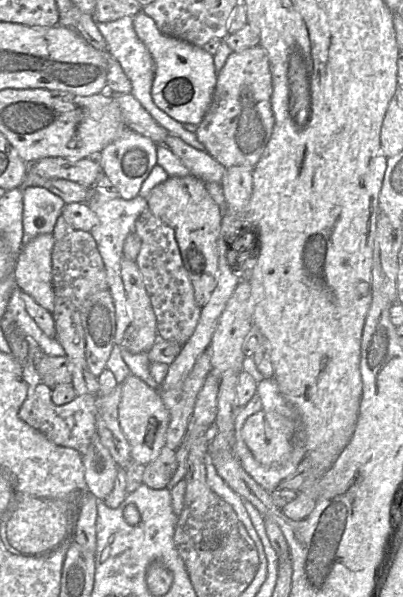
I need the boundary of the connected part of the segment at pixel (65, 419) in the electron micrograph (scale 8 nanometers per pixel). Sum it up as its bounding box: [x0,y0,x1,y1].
[18,383,96,455]

